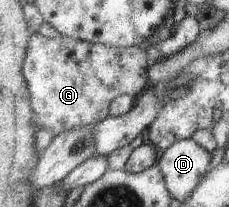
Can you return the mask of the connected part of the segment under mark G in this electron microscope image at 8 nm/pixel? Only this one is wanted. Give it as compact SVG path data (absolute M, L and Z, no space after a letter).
M36 33L29 35L21 75L29 96L31 125L37 132L42 127L49 129L54 136L77 126L88 126L109 116L109 104L120 95L136 97L146 86L146 53L138 46L113 47L105 44L72 40L70 37L56 35L44 38Z

